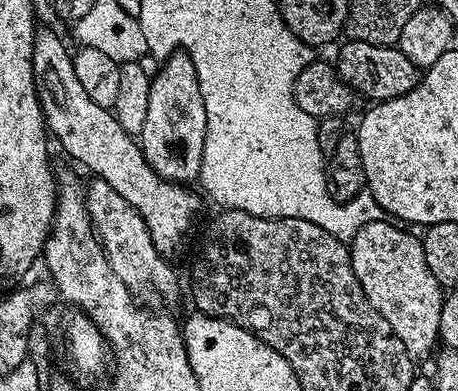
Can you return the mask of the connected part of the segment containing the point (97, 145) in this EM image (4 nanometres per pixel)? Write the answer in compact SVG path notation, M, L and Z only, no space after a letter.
M40 28L36 32L33 79L50 136L59 140L60 147L77 164L84 165L94 178L109 183L142 215L153 245L161 256L171 259L182 247L199 213L200 194L195 194L186 184L166 181L160 173L153 171L145 159L140 142L123 130L114 112L97 107L97 103L93 103L93 99L89 99L89 95L81 88L77 71L73 71L74 62L72 50L67 50L66 43L53 30Z

